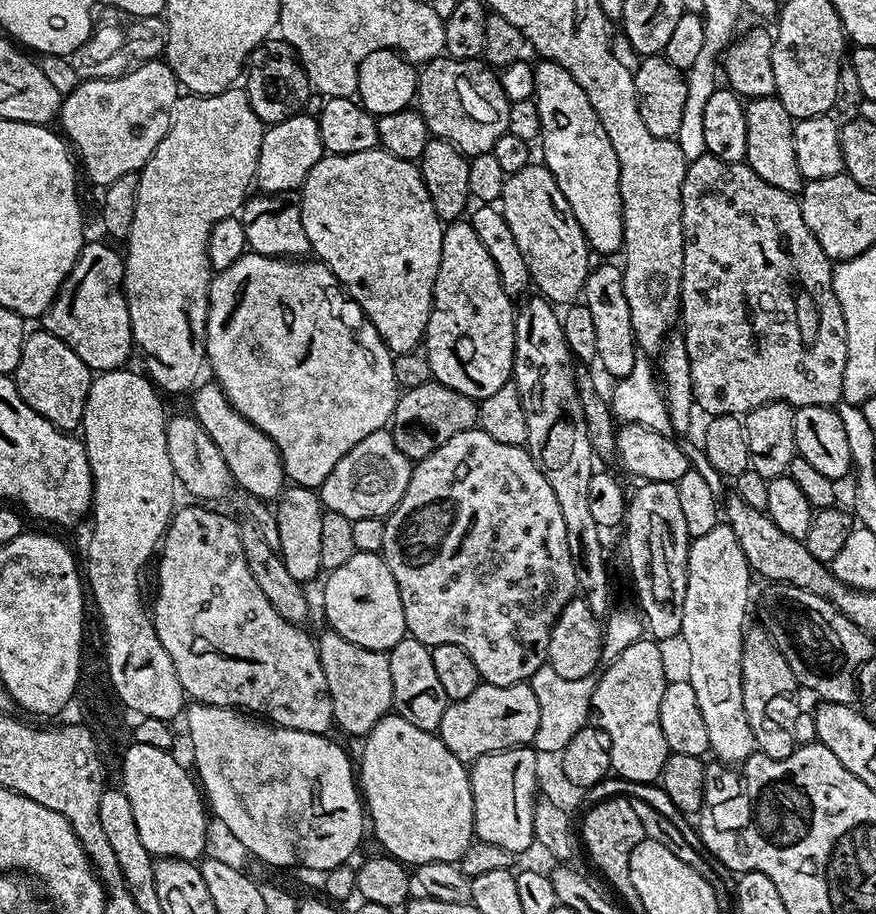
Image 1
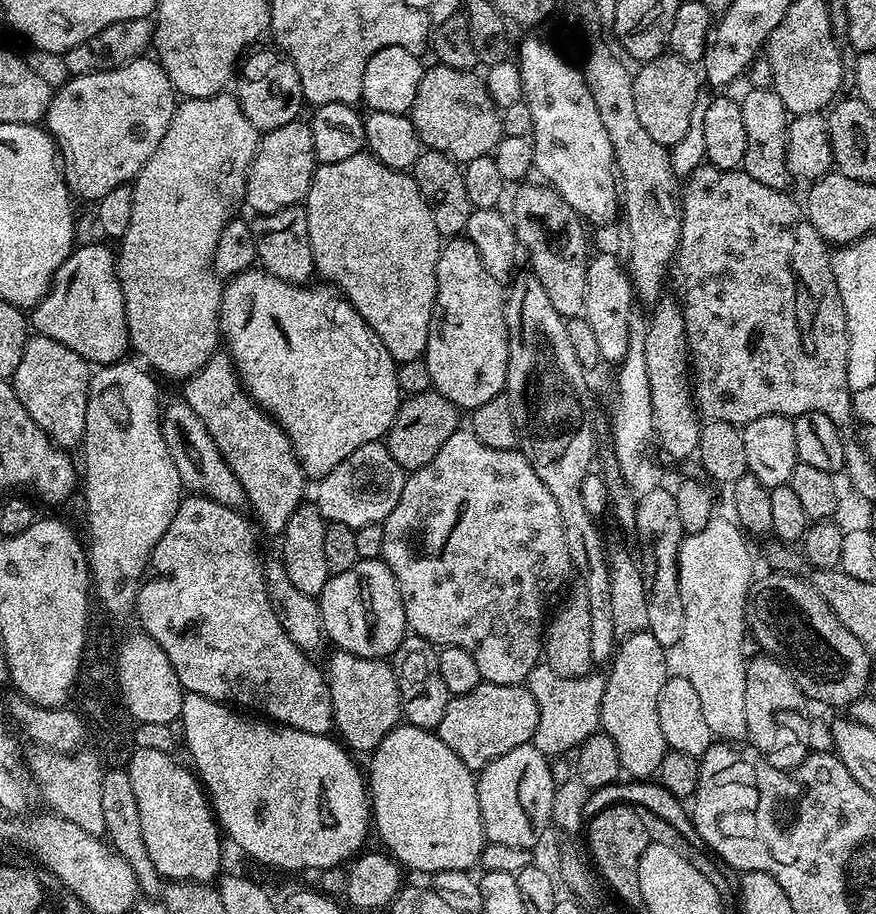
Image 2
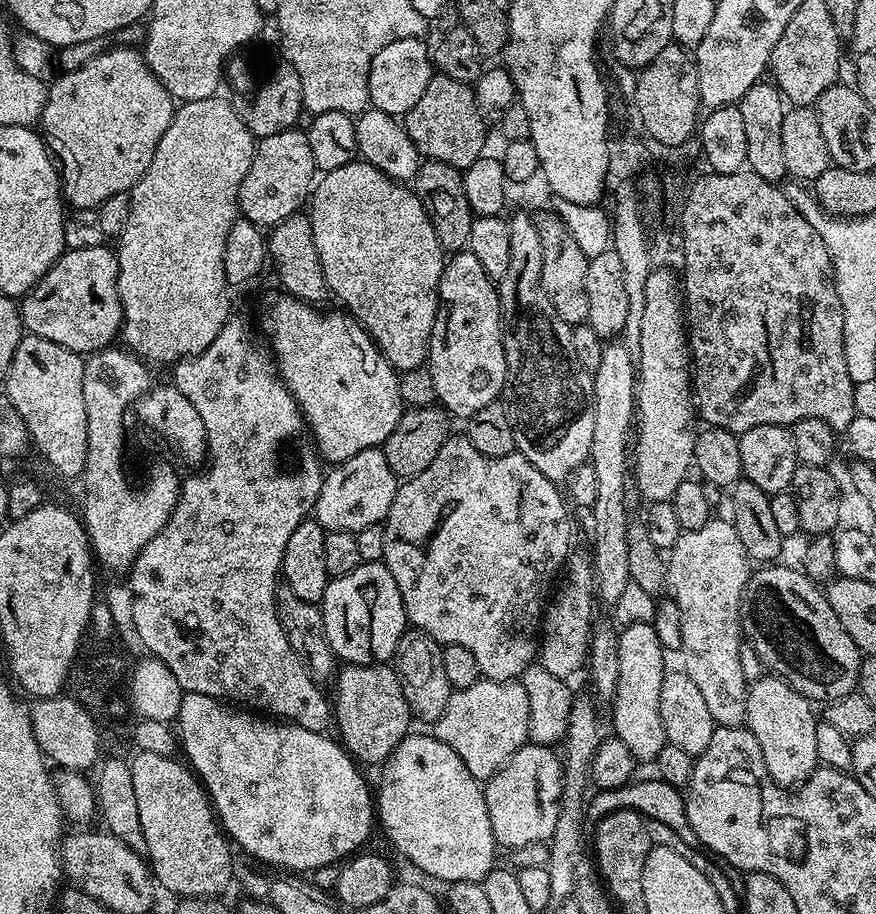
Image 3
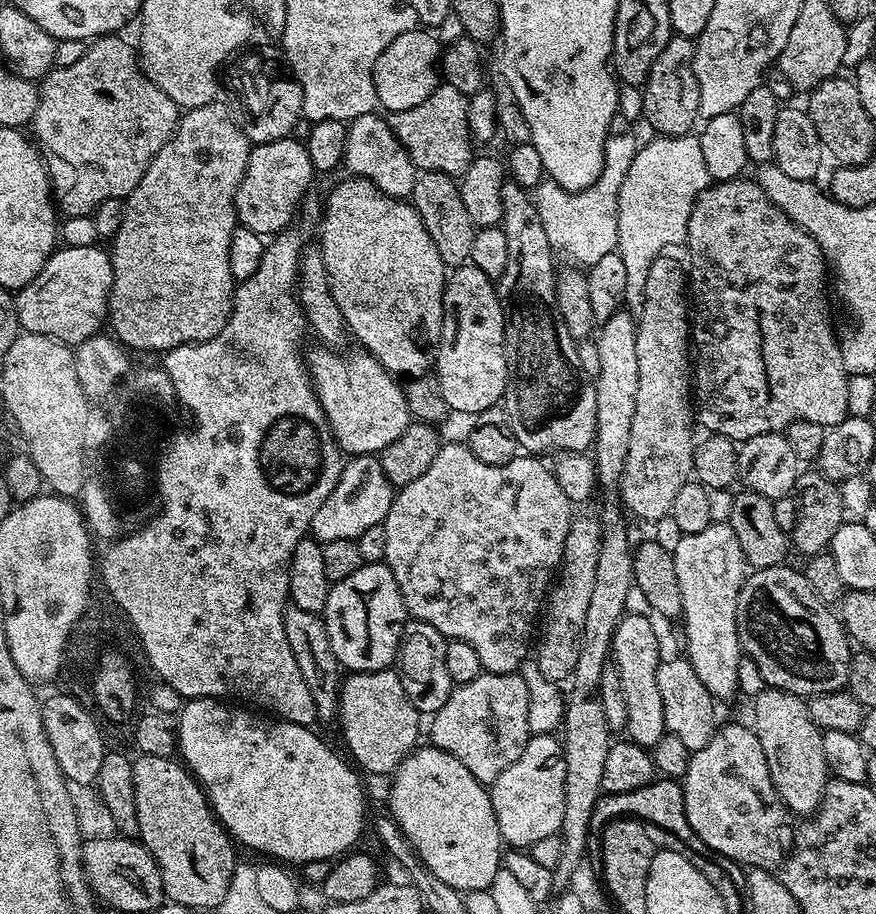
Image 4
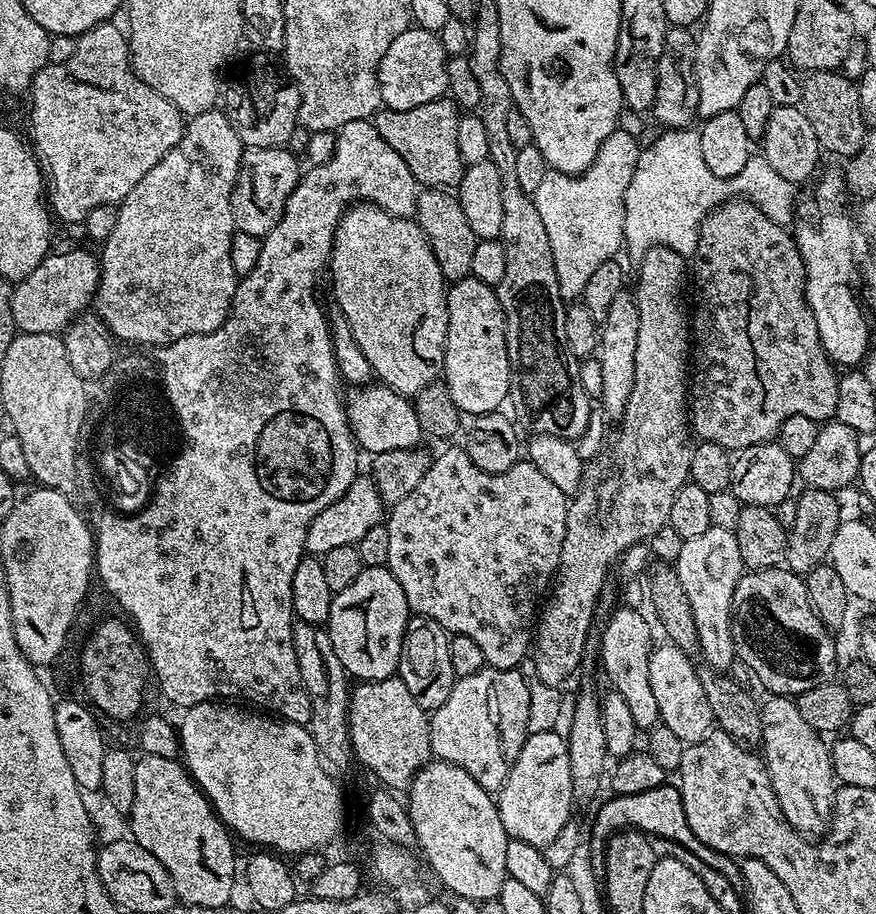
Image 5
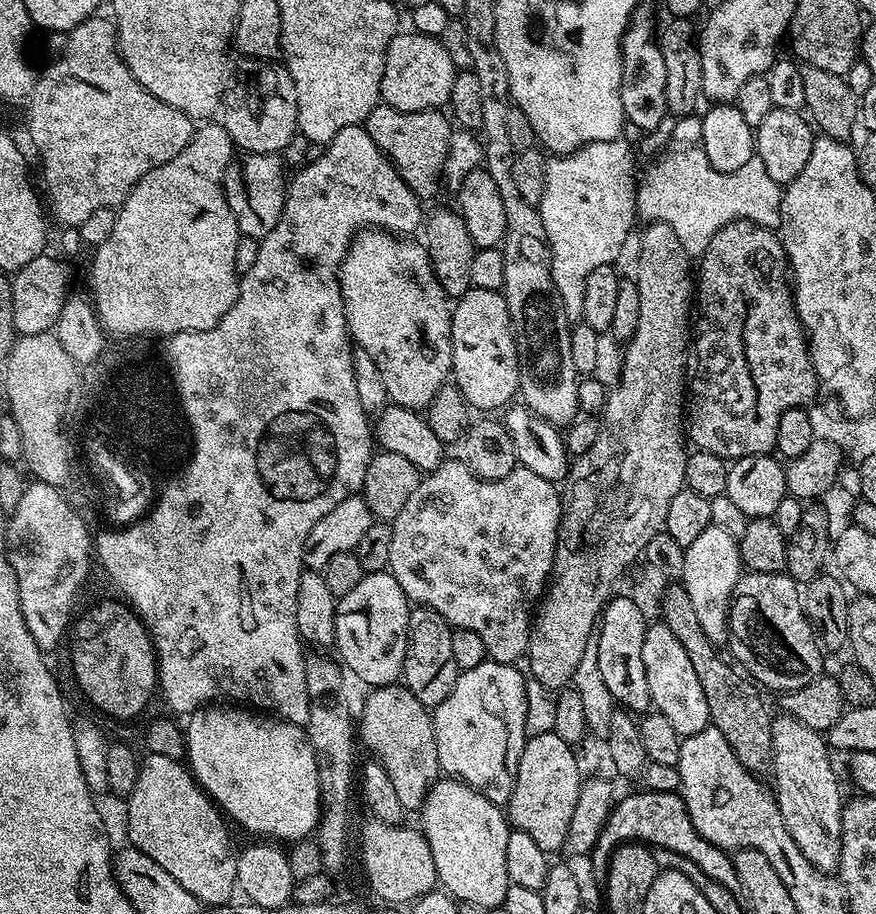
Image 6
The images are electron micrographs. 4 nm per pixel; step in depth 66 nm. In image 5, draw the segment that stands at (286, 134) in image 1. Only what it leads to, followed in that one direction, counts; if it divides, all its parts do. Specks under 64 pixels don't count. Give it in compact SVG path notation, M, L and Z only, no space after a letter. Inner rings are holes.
M287 146L278 148L248 148L240 160L236 185L232 191L232 213L238 232L268 236L282 218L290 194L302 175L301 161Z

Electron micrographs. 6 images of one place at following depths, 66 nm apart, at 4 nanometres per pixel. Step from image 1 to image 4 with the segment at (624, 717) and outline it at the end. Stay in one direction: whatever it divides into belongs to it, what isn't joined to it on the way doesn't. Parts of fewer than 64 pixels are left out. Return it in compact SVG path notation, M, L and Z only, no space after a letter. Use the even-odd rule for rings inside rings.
M625 614L618 622L617 629L614 630L610 653L620 675L622 690L626 698L627 739L649 750L666 734L662 698L658 694L656 678L662 653L660 653L660 640L656 637L656 628L651 622L652 620L647 616Z

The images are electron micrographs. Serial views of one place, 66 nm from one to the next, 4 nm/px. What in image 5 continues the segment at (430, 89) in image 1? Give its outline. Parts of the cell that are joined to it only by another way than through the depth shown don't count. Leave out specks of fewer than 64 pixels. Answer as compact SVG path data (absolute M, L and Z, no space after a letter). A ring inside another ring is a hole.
M441 98L426 102L426 106L414 106L414 110L390 110L381 107L374 117L378 134L386 138L389 146L410 166L417 185L424 188L443 188L452 190L457 187L466 167L462 150L458 150L458 126L461 109L451 99Z

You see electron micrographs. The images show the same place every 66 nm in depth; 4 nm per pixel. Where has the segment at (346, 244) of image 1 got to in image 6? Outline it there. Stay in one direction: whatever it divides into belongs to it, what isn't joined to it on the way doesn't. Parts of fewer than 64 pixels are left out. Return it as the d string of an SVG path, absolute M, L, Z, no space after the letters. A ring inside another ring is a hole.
M364 230L353 239L344 261L340 263L338 279L340 281L340 297L344 300L344 317L348 320L348 331L351 339L359 348L366 350L370 358L374 358L374 366L378 366L378 374L382 374L382 382L388 391L388 400L393 405L413 410L427 409L428 404L438 394L438 390L449 379L452 371L452 310L450 298L442 290L438 278L432 269L432 263L428 257L427 247L423 243L415 244L412 240L403 240L400 236L391 236L388 232L376 232L380 230Z

